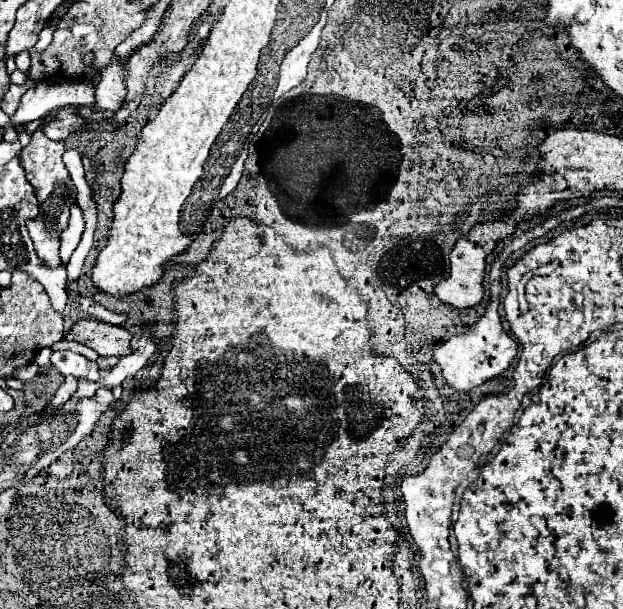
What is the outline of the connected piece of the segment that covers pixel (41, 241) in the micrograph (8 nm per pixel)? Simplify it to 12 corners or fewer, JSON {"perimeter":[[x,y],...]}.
{"perimeter":[[32,134],[20,152],[42,212],[26,222],[34,250],[58,268],[76,188],[62,142]]}

